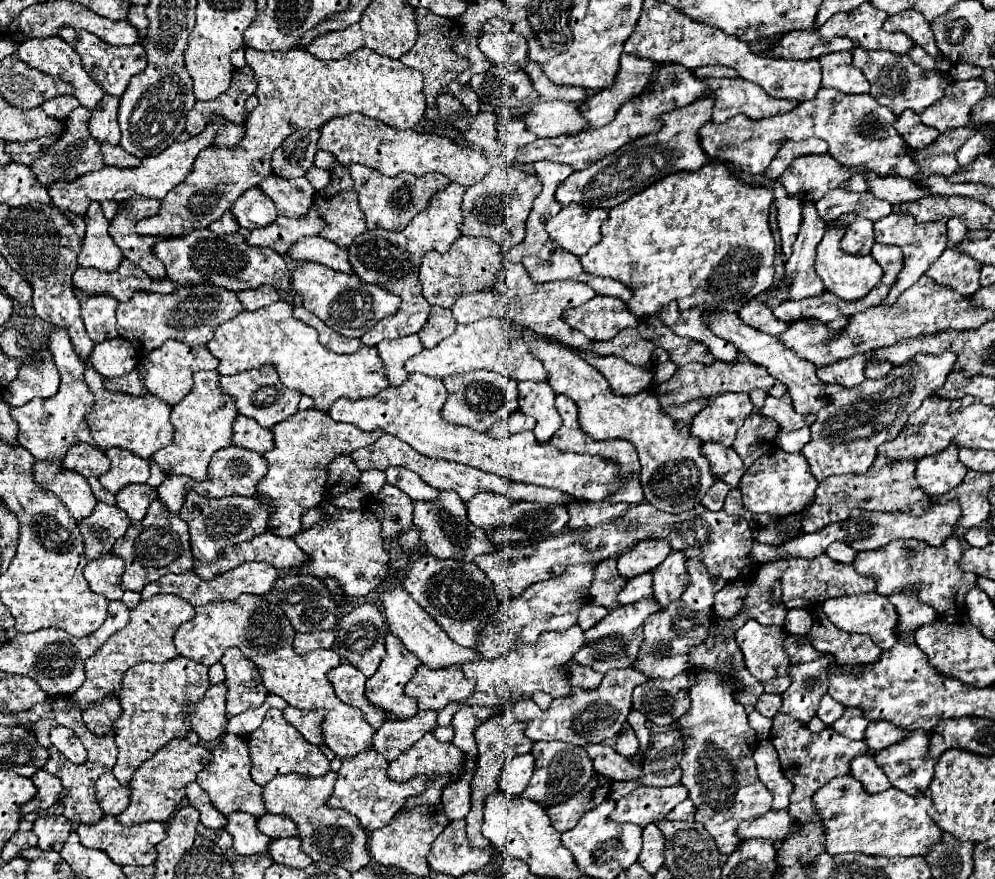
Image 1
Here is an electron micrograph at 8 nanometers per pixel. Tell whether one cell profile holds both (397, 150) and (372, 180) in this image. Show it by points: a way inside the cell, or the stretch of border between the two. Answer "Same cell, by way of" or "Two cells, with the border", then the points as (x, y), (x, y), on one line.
Two cells, with the border (349, 166), (353, 164), (365, 165), (366, 167), (376, 169), (376, 171), (385, 176), (396, 176), (398, 173), (403, 172), (417, 176), (430, 173)

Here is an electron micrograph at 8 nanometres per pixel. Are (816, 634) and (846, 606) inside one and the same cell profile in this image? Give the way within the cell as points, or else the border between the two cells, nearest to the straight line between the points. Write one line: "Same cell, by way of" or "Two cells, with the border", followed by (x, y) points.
Two cells, with the border (820, 607), (822, 613), (836, 627), (839, 627), (841, 631), (857, 635), (869, 635), (872, 641), (883, 650)

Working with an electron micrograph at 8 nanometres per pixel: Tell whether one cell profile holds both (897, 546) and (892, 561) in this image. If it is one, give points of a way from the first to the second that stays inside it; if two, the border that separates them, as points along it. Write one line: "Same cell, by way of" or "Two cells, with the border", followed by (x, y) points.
Same cell, by way of (894, 554)

